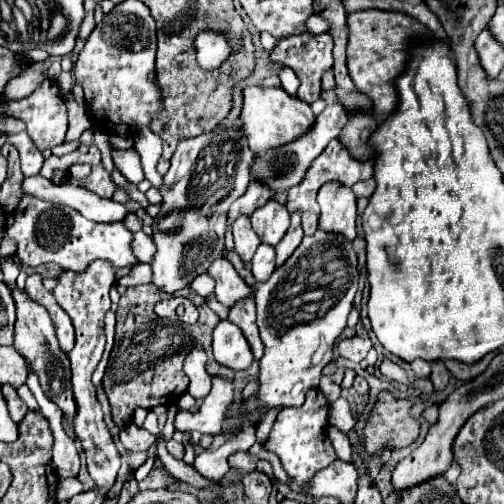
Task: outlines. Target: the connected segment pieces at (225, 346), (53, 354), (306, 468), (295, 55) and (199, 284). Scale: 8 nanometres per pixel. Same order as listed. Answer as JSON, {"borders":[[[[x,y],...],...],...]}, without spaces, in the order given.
{"borders":[[[[228,319],[216,325],[212,347],[214,347],[216,361],[220,365],[232,367],[234,371],[244,371],[254,361],[254,355],[250,351],[246,337],[242,337],[242,331],[238,329],[238,325],[234,325]]],[[[16,287],[12,289],[14,301],[16,301],[16,329],[14,329],[14,347],[18,349],[20,355],[24,355],[34,371],[40,377],[40,385],[44,395],[54,401],[62,413],[64,413],[64,421],[74,427],[74,413],[76,413],[76,405],[74,405],[74,393],[70,393],[70,361],[68,355],[60,351],[58,341],[56,341],[56,333],[54,333],[54,325],[50,321],[50,315],[46,313],[46,309],[38,303],[34,303],[26,293],[18,291]]],[[[310,389],[306,393],[306,401],[302,403],[302,407],[282,409],[278,413],[276,423],[268,435],[268,441],[264,443],[268,451],[274,451],[280,457],[282,467],[294,479],[294,483],[308,481],[316,471],[328,467],[336,457],[334,447],[324,431],[328,427],[328,407],[330,403],[326,401],[326,397],[318,389]]],[[[302,33],[300,37],[280,37],[276,41],[276,47],[270,51],[270,61],[292,67],[296,77],[300,79],[298,97],[302,97],[306,103],[314,103],[316,99],[320,99],[320,93],[322,93],[322,87],[320,87],[322,75],[332,67],[332,37],[328,33],[322,33],[322,35]]],[[[204,273],[204,275],[198,275],[192,283],[190,283],[190,289],[192,291],[196,291],[198,295],[202,295],[202,297],[208,297],[215,288],[215,281],[208,275],[208,273]]]]}

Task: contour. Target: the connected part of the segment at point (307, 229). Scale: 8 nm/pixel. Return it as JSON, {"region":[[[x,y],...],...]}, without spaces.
{"region":[[[302,213],[302,229],[304,229],[304,235],[314,235],[318,229],[318,215]]]}

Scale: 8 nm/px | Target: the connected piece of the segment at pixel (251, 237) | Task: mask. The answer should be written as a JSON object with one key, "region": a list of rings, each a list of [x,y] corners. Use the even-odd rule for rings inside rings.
{"region":[[[238,217],[232,225],[232,233],[234,233],[234,245],[236,245],[234,249],[240,255],[240,259],[244,263],[252,261],[252,257],[254,257],[258,245],[260,245],[260,239],[252,229],[250,219],[248,217]]]}

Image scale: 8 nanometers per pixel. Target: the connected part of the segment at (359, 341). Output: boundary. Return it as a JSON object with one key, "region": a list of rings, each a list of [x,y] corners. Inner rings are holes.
{"region":[[[354,335],[354,337],[350,337],[350,339],[340,339],[336,349],[338,349],[338,355],[342,355],[342,357],[346,357],[346,359],[350,359],[350,361],[360,363],[360,361],[368,355],[370,347],[372,347],[372,341],[370,341],[368,337]]]}

